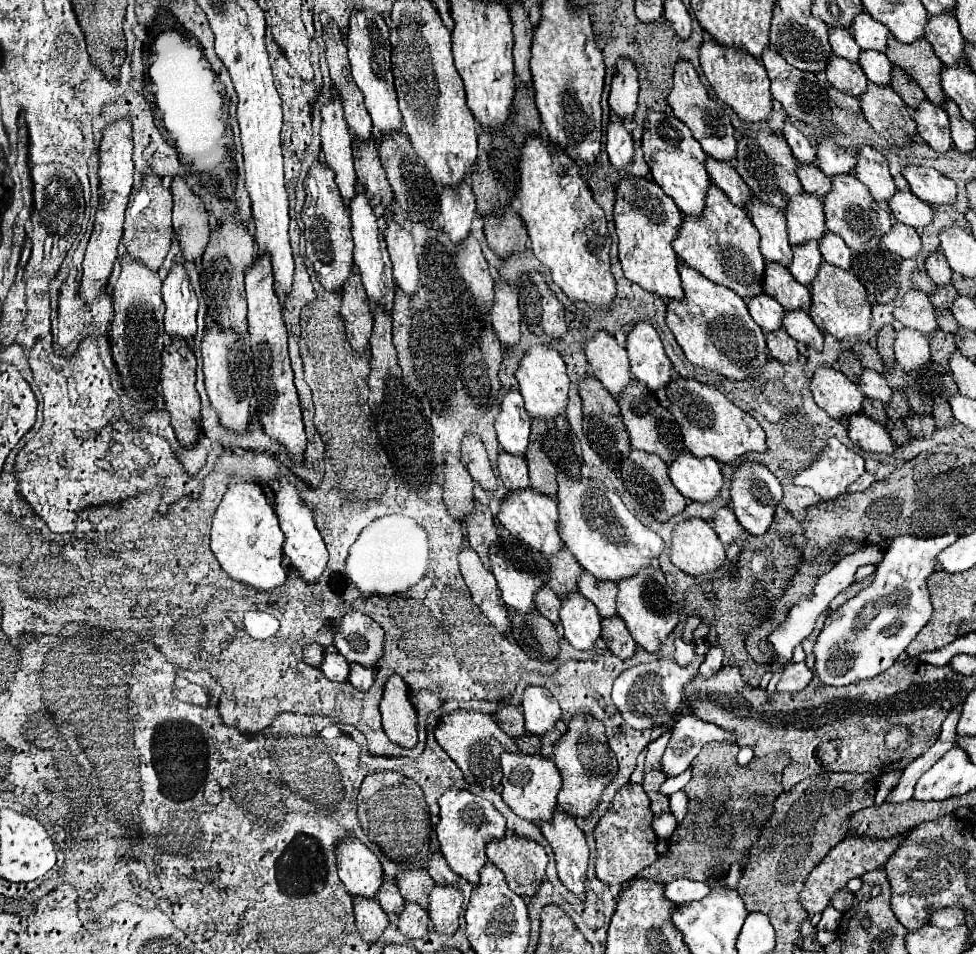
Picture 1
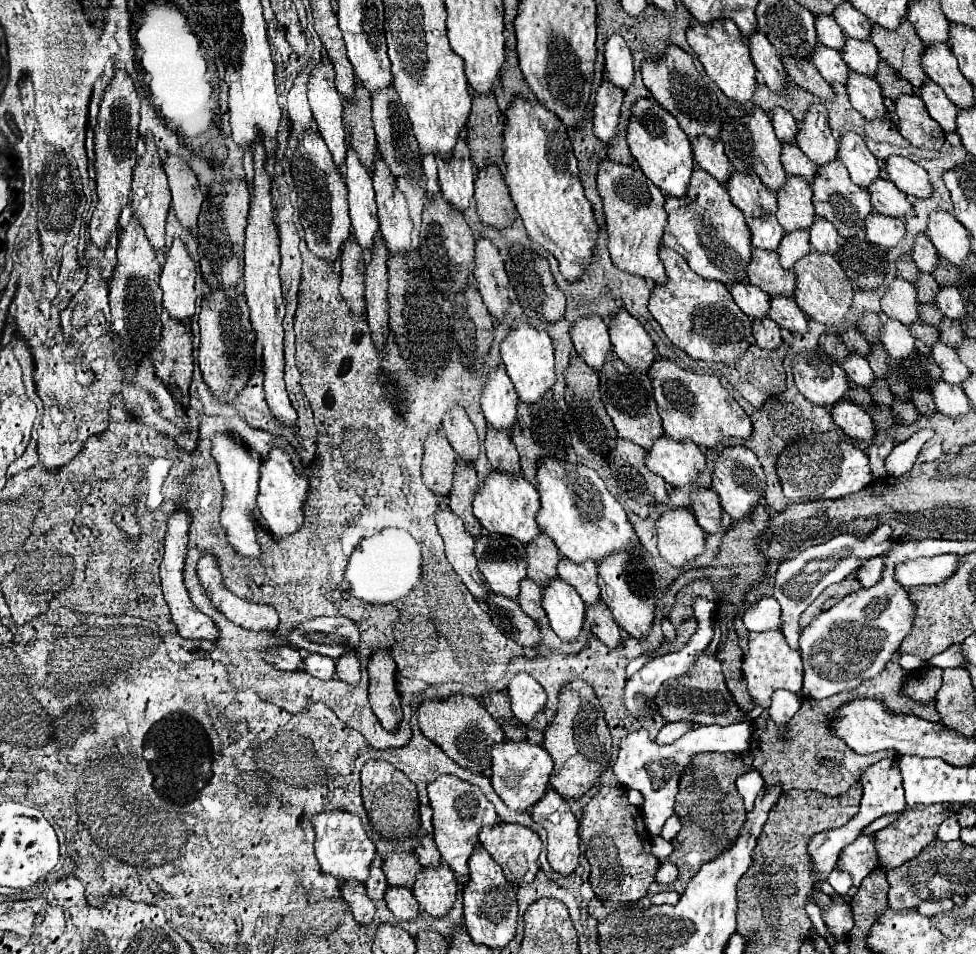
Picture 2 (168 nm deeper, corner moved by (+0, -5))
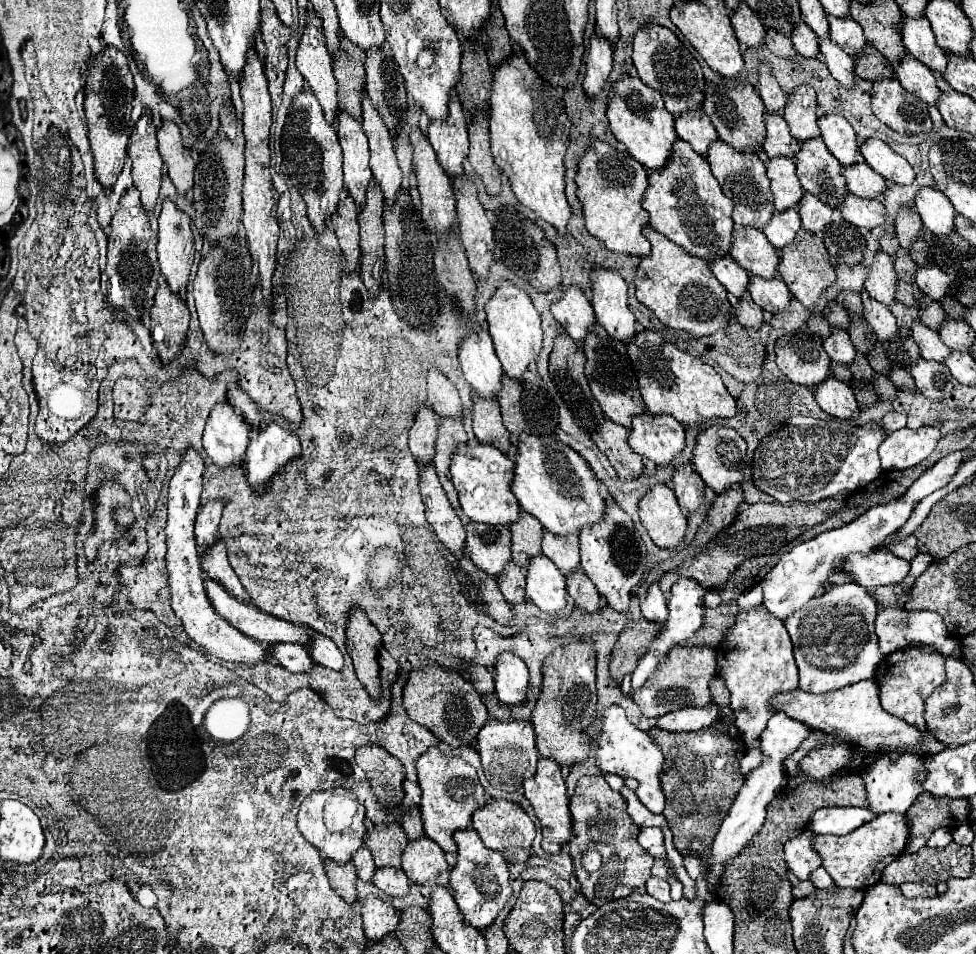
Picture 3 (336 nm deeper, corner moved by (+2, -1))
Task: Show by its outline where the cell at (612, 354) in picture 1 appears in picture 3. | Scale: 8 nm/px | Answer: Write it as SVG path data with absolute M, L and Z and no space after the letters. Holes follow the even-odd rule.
M579 288L565 290L561 300L551 304L551 312L577 344L587 338L587 330L595 324L593 306Z

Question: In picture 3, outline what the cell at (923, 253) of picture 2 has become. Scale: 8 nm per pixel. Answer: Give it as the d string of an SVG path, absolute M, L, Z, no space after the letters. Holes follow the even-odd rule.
M901 208L899 214L897 214L895 226L897 226L897 238L901 242L901 248L909 250L911 244L917 240L919 230L923 228L923 222L921 222L917 210L913 210L913 208Z

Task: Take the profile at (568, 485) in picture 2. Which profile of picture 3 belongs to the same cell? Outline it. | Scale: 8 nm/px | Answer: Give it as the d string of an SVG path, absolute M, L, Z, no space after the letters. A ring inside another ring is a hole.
M521 434L519 438L519 456L515 464L515 480L513 480L513 492L525 512L535 516L545 530L567 536L567 534L579 534L579 530L593 526L595 522L605 518L605 498L599 490L599 480L595 478L589 462L575 450L571 450L567 444L559 442L557 438L549 436L533 436L533 434Z

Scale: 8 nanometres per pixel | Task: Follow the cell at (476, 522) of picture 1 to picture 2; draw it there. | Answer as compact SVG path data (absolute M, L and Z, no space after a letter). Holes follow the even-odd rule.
M457 456L455 460L455 474L453 474L453 488L449 492L449 508L459 516L463 518L463 524L467 528L467 532L471 536L481 536L481 524L477 522L477 518L473 516L473 494L479 486L479 480L477 480L477 474L475 474L475 468L469 460L463 460L461 456Z

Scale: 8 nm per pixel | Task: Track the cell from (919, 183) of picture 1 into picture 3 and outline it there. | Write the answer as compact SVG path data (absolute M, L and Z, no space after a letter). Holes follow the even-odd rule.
M873 138L873 140L863 142L861 154L865 162L885 180L891 180L895 184L907 184L907 186L915 182L915 172L911 164L903 156L893 152L891 146L885 144L883 140Z

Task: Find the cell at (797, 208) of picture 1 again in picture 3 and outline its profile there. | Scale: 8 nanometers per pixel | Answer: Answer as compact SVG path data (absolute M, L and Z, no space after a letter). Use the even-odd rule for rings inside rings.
M771 158L767 164L767 176L771 180L771 190L775 196L775 210L783 212L797 208L803 198L803 188L795 174L795 162L791 158Z

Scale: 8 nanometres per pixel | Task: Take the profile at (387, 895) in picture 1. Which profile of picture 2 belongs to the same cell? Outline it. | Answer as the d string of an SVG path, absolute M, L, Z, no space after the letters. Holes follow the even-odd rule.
M375 854L373 862L369 866L369 878L365 880L365 888L367 888L367 896L373 902L383 902L383 896L385 896L385 890L387 890L387 880L385 880L385 874L381 870L379 854Z

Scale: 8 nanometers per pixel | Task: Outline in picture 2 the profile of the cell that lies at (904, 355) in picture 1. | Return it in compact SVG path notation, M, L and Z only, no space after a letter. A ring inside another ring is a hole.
M885 318L881 328L881 342L885 350L891 354L891 358L907 358L915 352L913 336L909 334L909 328L893 318Z

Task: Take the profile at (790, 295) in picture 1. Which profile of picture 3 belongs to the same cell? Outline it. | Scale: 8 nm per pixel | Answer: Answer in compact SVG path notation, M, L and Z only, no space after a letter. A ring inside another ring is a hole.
M755 228L735 230L731 256L749 274L755 274L759 278L779 276L779 272L777 272L779 254L769 244L763 230L755 230Z

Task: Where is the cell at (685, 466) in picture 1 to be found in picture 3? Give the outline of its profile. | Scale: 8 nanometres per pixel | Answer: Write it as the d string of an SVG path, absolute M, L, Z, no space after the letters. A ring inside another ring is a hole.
M641 414L633 418L629 446L657 466L671 466L685 448L685 428L671 416Z

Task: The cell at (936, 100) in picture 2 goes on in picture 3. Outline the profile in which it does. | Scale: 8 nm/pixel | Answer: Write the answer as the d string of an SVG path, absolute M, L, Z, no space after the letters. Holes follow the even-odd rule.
M907 56L907 58L903 58L903 62L899 62L895 66L895 74L907 92L915 94L929 106L937 106L937 102L941 98L941 90L937 88L935 74L927 66L923 66L919 60Z

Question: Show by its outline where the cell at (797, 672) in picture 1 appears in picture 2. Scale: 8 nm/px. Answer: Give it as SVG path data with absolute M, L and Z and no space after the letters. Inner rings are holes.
M767 630L767 632L749 632L749 652L743 656L743 664L741 664L741 672L743 672L743 678L747 682L747 690L749 690L749 696L751 700L757 704L757 706L763 706L765 710L771 706L771 694L775 690L789 690L789 692L795 692L799 694L801 688L803 688L803 662L801 662L801 656L797 650L793 650L787 642L785 642L785 636L779 632L779 630Z

